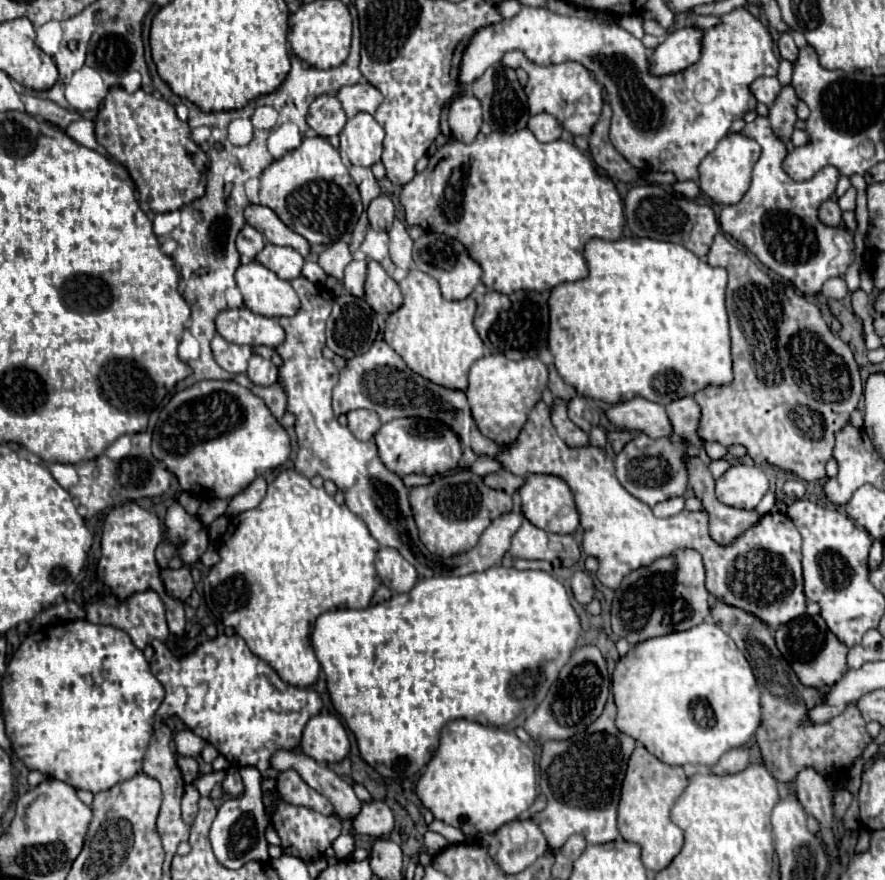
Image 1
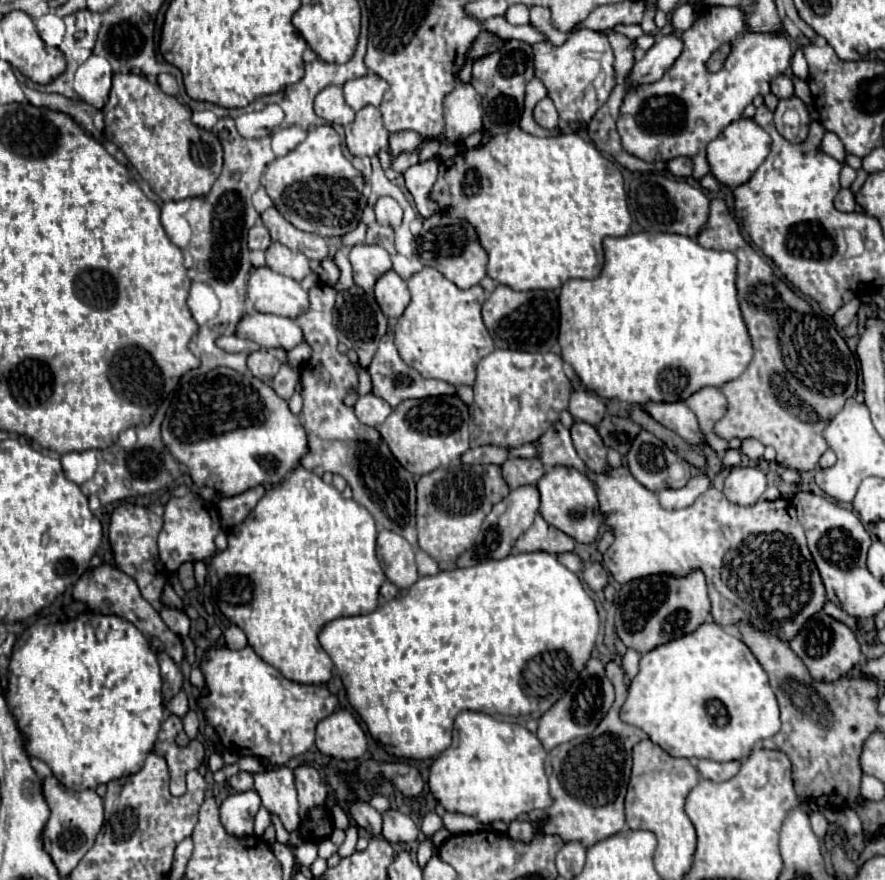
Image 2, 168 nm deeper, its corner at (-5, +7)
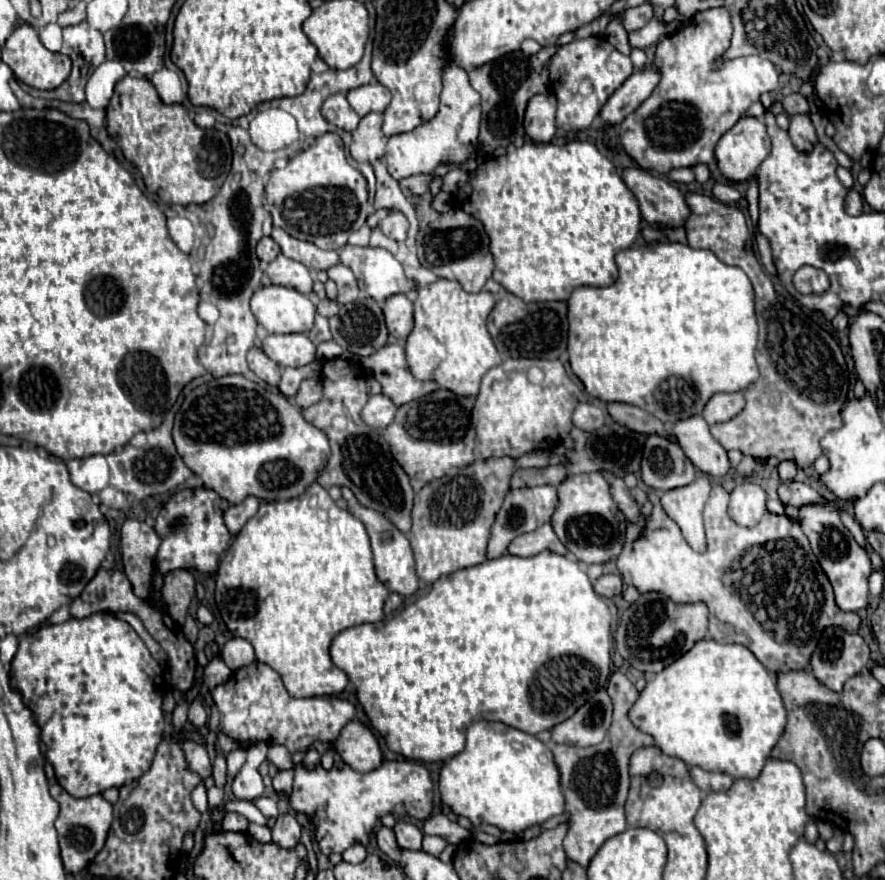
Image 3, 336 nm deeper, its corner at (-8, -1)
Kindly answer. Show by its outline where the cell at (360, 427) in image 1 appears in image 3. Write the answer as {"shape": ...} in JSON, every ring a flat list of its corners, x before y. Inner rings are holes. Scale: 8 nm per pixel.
{"shape":[[375,394,375,396,369,398,365,408,361,410,361,418,371,428,381,428,383,430,393,422,395,412,397,412,397,406,385,394]]}

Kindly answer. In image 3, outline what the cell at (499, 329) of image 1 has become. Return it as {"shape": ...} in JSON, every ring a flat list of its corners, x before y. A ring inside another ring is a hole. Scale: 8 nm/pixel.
{"shape":[[507,294,503,300,495,304,487,320,489,334,503,358,545,358,555,360,567,348,567,304,565,302,529,302,525,304,521,298]]}

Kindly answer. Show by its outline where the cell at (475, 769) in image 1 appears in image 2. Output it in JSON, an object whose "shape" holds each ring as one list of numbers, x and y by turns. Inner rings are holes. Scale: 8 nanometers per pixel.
{"shape":[[460,712,454,720,454,736,456,738,452,740,450,748,434,760,428,776,430,792,448,812,460,812,476,818,482,824,490,824,494,820,512,822,524,812,548,808,552,804,548,794,548,778,544,774,546,750,524,726,500,722,484,712]]}

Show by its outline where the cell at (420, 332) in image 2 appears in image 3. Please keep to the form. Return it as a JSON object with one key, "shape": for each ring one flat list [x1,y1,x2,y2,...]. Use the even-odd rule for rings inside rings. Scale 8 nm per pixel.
{"shape":[[443,280,417,290,415,328,407,338,407,362,417,380,433,380,459,396,477,396,483,374,501,364,501,356,487,332,487,316,495,296,487,290,471,294,455,280]]}

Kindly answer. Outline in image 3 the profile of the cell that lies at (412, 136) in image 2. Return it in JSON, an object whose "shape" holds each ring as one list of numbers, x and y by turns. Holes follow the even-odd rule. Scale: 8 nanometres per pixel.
{"shape":[[449,62,443,78,443,92,441,104,435,118,417,126,411,132,391,136,387,142,387,168,395,180,413,176,413,174,429,174,439,164,461,164,477,150,477,136,479,136,479,118,481,118,481,104,477,92,471,88,467,80,467,72,457,64]]}

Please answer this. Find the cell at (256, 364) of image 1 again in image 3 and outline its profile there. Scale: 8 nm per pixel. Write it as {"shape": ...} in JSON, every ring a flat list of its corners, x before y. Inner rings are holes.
{"shape":[[253,346,253,348,249,350,249,354,247,354,247,364,249,364,249,368,251,368,261,380,265,380,267,384,271,384,271,386,277,386,277,384,279,384,281,366,275,364,273,360,269,360,269,358,265,356,265,352,261,352,259,346]]}

